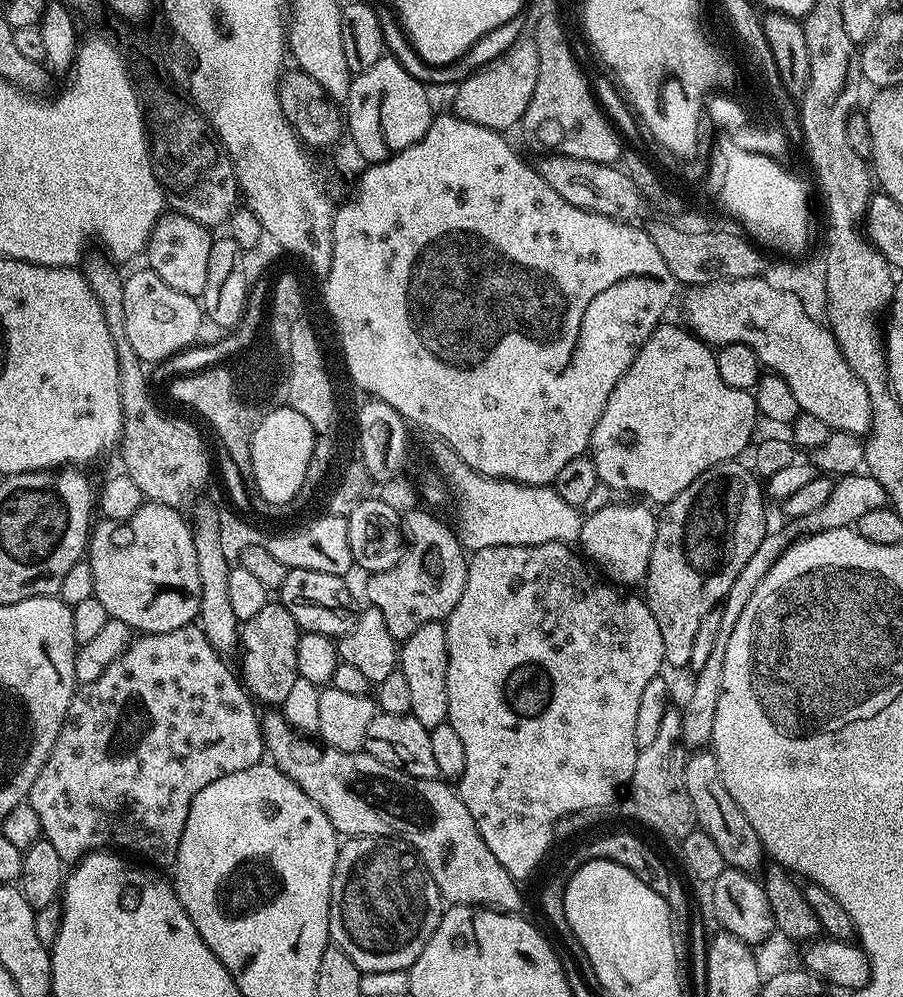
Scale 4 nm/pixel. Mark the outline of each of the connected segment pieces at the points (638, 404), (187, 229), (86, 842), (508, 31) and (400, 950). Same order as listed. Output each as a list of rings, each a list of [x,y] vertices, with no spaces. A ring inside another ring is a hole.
[[[660,323],[652,331],[650,338],[646,338],[646,342],[640,347],[639,354],[636,355],[636,361],[632,363],[628,373],[614,386],[614,390],[604,407],[602,419],[594,426],[592,443],[590,445],[590,456],[596,461],[599,483],[610,486],[617,493],[641,492],[642,495],[649,496],[652,500],[657,500],[657,505],[660,506],[671,504],[675,496],[682,494],[682,490],[686,490],[686,486],[690,486],[690,482],[697,480],[706,470],[710,470],[719,464],[727,464],[735,461],[739,457],[736,455],[748,443],[750,443],[749,445],[753,443],[752,431],[756,428],[756,420],[758,421],[755,395],[751,391],[743,392],[734,386],[726,386],[726,382],[722,382],[722,374],[718,374],[716,352],[709,345],[705,344],[699,336],[689,331],[687,327],[681,326],[679,328],[676,324],[668,323]]]
[[[169,211],[161,216],[154,226],[152,237],[148,239],[146,249],[147,267],[166,282],[166,286],[174,286],[174,290],[182,290],[182,294],[203,297],[206,290],[206,265],[210,263],[210,246],[213,233],[198,222],[186,218],[181,212]]]
[[[193,622],[168,633],[137,635],[127,650],[114,662],[110,662],[110,666],[106,666],[106,670],[93,684],[80,684],[77,687],[76,697],[70,702],[70,710],[66,714],[63,726],[60,727],[50,758],[42,766],[38,778],[34,778],[34,786],[28,791],[27,799],[34,814],[38,814],[43,839],[48,840],[58,850],[58,857],[61,860],[79,862],[89,852],[123,850],[125,853],[141,852],[145,856],[143,857],[145,861],[156,866],[171,865],[178,854],[182,830],[186,826],[186,818],[190,814],[190,806],[198,790],[206,790],[210,782],[218,782],[218,778],[234,774],[234,770],[246,770],[246,766],[254,766],[265,759],[264,729],[258,712],[256,716],[257,705],[249,696],[241,677],[233,669],[232,673],[224,665],[224,660],[225,657],[217,652],[214,646],[210,646],[199,623]]]
[[[387,3],[375,5],[376,13],[378,14],[378,22],[382,26],[382,38],[384,39],[384,47],[396,59],[403,68],[410,73],[414,78],[418,78],[425,86],[433,86],[432,84],[452,84],[458,86],[468,76],[478,68],[484,68],[490,62],[497,60],[502,54],[506,54],[506,50],[510,50],[510,46],[514,46],[517,38],[525,35],[523,15],[518,15],[510,22],[502,22],[502,26],[498,26],[494,30],[490,30],[482,38],[478,38],[478,42],[474,42],[474,46],[470,46],[470,50],[461,59],[454,64],[428,64],[415,48],[412,47],[411,40],[408,39],[403,24],[400,23],[400,17]]]
[[[353,836],[341,843],[332,879],[328,935],[335,947],[350,954],[361,973],[407,972],[438,930],[445,907],[446,901],[419,855],[403,843],[382,836]]]

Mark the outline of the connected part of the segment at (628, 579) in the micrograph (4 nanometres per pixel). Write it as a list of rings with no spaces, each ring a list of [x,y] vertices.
[[[610,503],[602,510],[584,516],[579,547],[593,565],[596,563],[605,572],[603,575],[613,585],[625,586],[624,584],[636,583],[639,585],[648,575],[650,550],[654,550],[657,519],[655,511],[651,512],[640,504]]]

